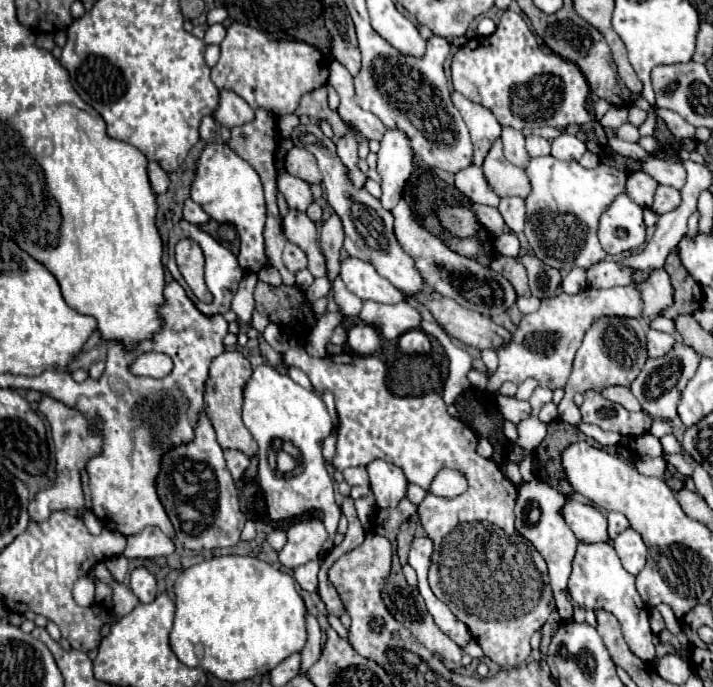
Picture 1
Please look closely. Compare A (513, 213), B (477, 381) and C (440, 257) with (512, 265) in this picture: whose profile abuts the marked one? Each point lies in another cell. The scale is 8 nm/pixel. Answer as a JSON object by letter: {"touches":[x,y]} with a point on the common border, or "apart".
{"A":"apart","B":"apart","C":{"touches":[504,277]}}

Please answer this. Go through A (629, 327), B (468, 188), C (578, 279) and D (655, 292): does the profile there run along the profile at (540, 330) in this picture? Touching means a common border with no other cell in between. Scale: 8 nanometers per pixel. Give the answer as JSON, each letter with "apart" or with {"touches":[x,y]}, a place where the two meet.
{"A":{"touches":[587,330]},"B":"apart","C":{"touches":[574,292]},"D":{"touches":[642,302]}}

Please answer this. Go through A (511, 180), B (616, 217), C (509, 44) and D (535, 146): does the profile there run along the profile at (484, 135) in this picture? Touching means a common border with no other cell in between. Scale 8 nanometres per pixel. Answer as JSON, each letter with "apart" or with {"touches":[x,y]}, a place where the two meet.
{"A":{"touches":[488,152]},"B":"apart","C":{"touches":[479,104]},"D":"apart"}

